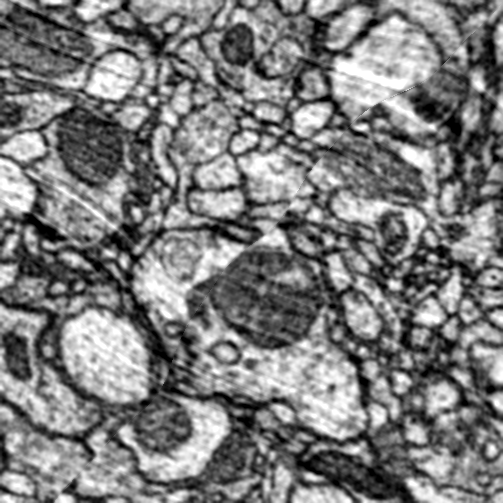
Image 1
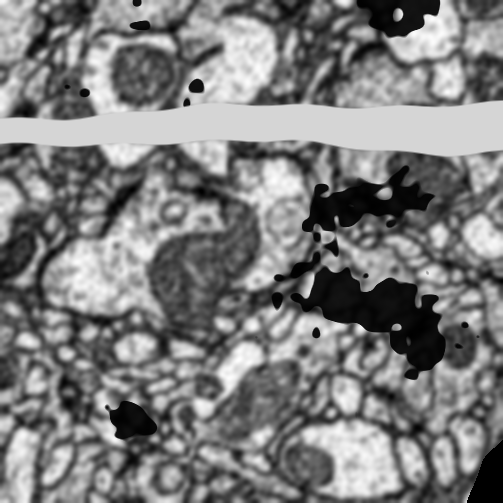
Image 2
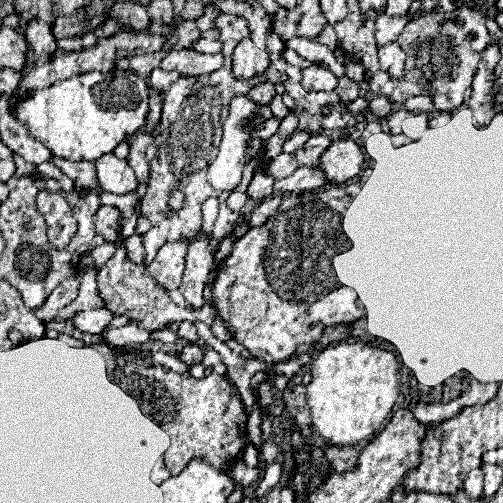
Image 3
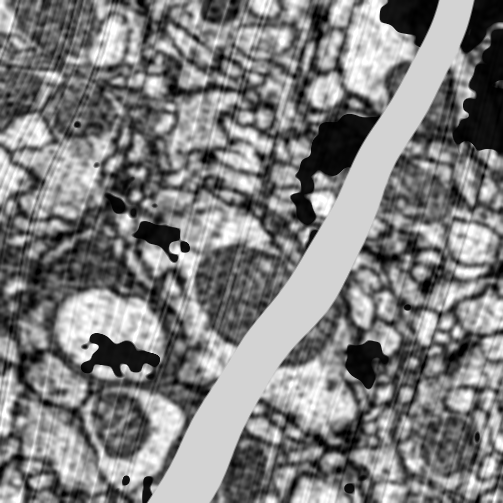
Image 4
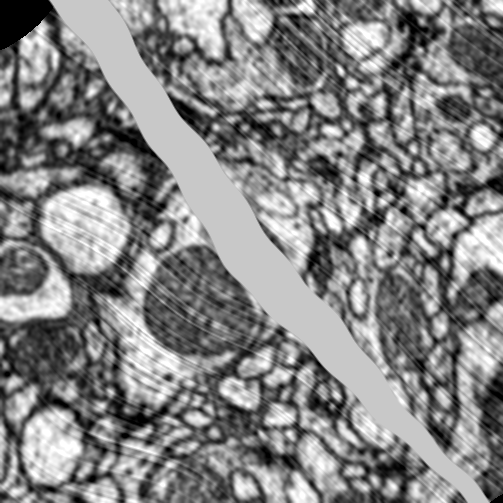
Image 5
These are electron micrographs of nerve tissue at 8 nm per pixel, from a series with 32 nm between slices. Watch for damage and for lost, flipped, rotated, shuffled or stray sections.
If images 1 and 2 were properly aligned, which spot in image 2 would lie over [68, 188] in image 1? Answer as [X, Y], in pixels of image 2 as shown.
[392, 91]

